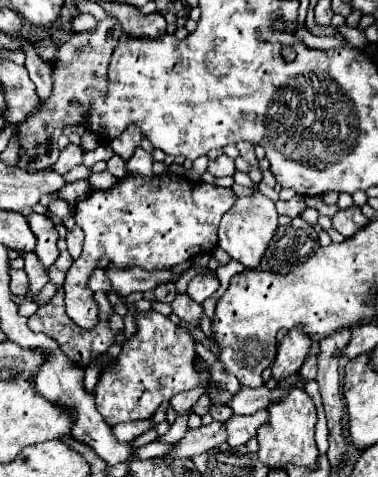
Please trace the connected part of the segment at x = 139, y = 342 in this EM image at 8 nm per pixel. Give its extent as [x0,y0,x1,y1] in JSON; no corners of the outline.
[94,312,209,426]

